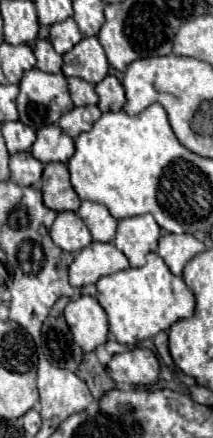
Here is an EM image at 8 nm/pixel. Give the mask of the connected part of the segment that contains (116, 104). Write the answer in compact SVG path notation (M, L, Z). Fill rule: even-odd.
M106 76L102 82L96 84L96 92L100 96L98 108L102 112L120 112L126 98L124 98L124 88L116 76Z

